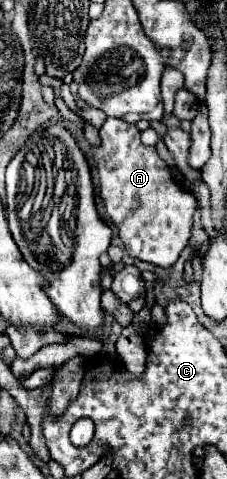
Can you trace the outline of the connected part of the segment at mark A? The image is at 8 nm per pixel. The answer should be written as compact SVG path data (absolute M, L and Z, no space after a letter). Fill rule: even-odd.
M107 117L99 135L101 147L95 147L95 159L101 179L101 197L105 199L107 213L117 227L125 251L157 267L171 267L191 237L193 213L197 209L193 193L177 185L155 147L141 143L137 125Z

